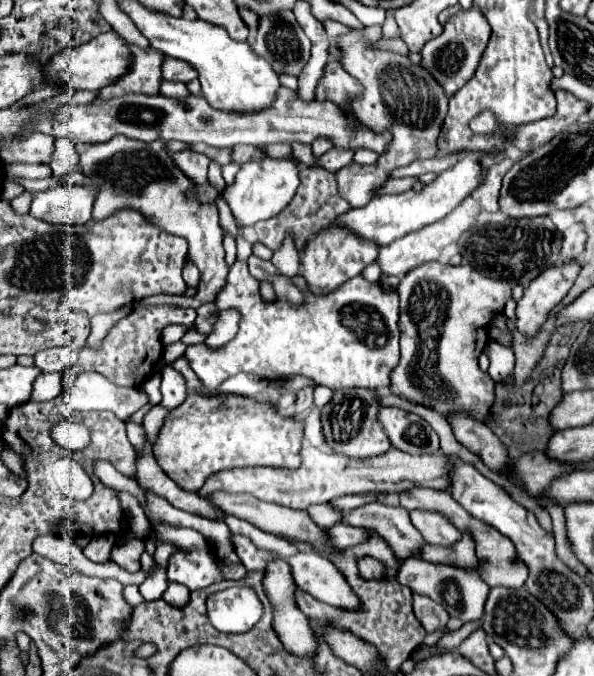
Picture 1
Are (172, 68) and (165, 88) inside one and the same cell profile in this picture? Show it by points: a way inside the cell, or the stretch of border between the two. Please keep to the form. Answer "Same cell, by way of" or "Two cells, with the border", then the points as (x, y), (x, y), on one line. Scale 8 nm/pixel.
Two cells, with the border (163, 79), (172, 82), (181, 82), (187, 85)

